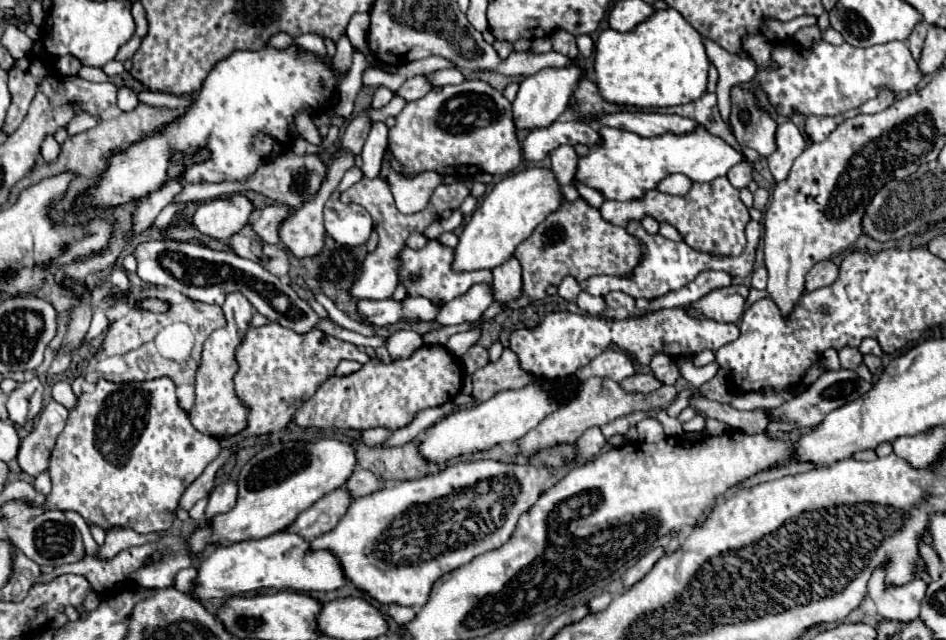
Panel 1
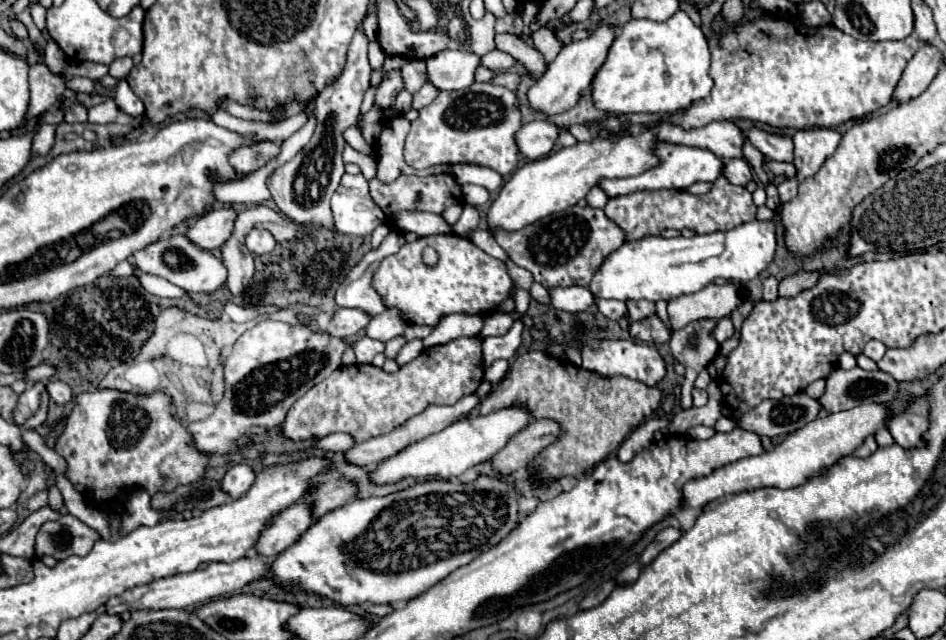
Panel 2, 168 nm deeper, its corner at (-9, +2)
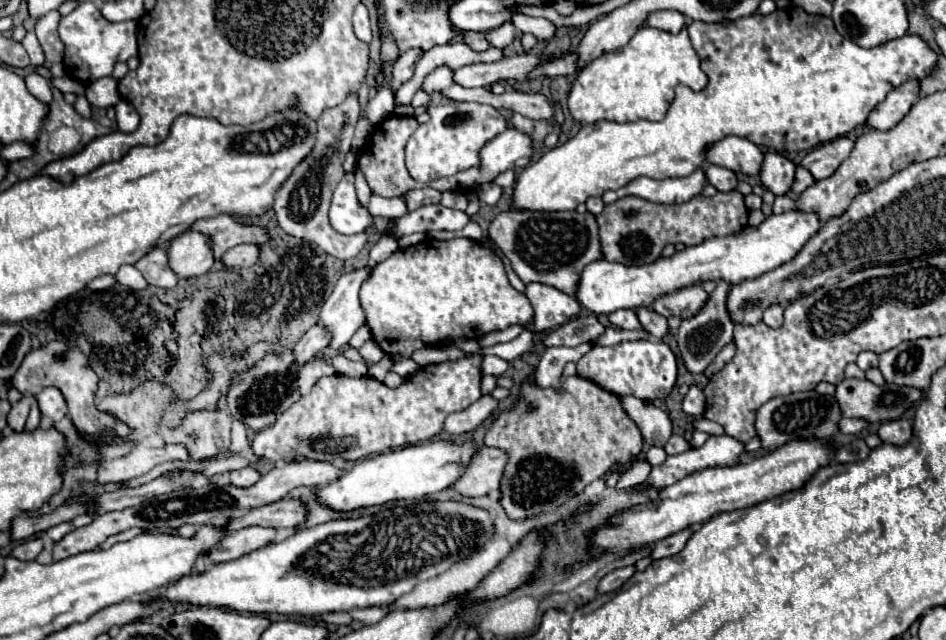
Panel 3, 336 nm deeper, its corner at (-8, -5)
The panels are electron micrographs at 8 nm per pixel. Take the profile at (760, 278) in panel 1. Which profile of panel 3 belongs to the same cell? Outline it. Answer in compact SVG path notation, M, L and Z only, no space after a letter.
M771 304L765 312L763 312L763 322L771 328L779 328L779 324L783 322L783 306L779 304Z

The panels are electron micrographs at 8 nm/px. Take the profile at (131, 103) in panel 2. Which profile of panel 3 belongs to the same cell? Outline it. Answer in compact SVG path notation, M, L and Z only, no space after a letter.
M119 100L115 112L117 112L117 124L121 132L133 132L139 126L139 114L127 100Z

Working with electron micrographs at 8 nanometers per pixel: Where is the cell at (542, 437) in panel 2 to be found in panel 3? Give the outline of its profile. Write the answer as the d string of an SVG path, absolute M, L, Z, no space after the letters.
M481 446L467 472L453 484L453 488L457 488L463 496L485 496L491 490L497 490L505 474L507 460L509 454L505 450Z

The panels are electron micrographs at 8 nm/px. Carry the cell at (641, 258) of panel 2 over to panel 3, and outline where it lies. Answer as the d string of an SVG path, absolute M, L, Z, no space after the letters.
M791 210L779 216L771 214L755 228L745 226L741 232L707 238L701 244L677 250L671 258L659 256L651 264L625 266L619 262L597 260L583 270L583 276L579 280L579 292L575 294L575 298L581 302L583 308L595 314L611 314L619 308L635 310L639 306L649 306L665 294L707 280L723 280L735 286L743 280L759 278L761 274L789 262L803 248L803 244L819 232L819 226L821 224L815 214Z

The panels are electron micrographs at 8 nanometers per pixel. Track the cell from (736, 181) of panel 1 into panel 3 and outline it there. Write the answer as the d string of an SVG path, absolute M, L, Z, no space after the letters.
M711 164L705 168L705 176L719 192L731 192L737 188L737 174L731 172L729 168Z

